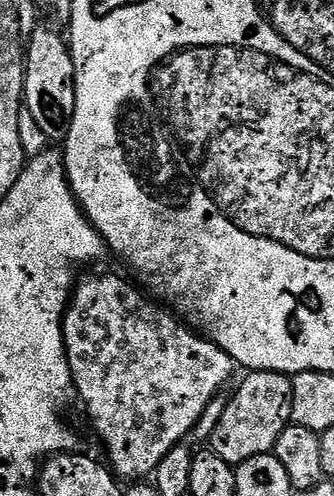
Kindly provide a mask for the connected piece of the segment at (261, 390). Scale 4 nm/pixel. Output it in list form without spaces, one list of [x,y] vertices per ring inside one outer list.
[[[251,371],[246,374],[243,386],[235,393],[235,398],[223,406],[217,427],[209,438],[210,452],[221,455],[225,463],[237,466],[253,455],[265,455],[274,450],[277,435],[292,424],[291,407],[295,403],[295,392],[291,377],[285,373],[264,373]]]

